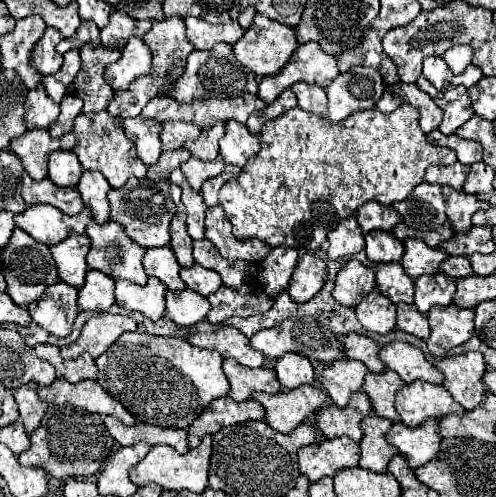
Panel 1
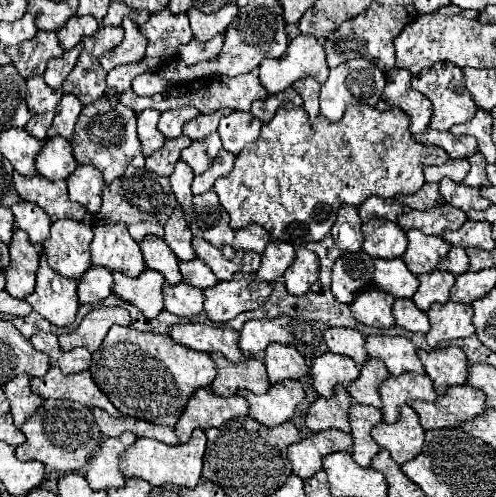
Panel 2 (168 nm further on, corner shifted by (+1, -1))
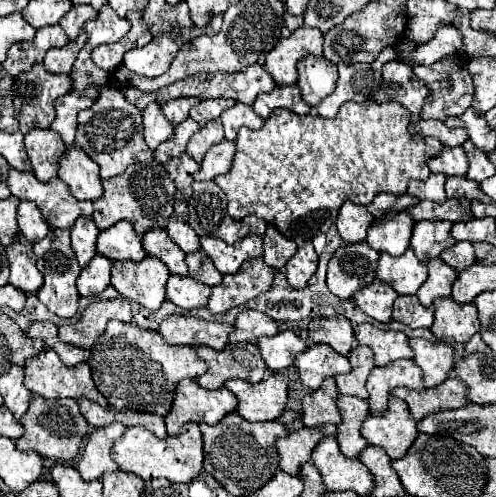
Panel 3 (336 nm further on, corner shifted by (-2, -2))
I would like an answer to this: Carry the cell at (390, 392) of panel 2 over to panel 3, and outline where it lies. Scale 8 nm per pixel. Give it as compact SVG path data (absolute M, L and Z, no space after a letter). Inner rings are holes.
M398 360L390 362L390 366L382 366L370 374L366 388L370 392L368 404L372 416L382 416L388 410L388 398L392 390L398 386L406 386L410 390L426 390L422 380L422 370L414 360Z

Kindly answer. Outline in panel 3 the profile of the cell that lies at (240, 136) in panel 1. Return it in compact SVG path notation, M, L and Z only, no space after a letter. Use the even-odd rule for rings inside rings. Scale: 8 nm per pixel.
M236 102L234 108L222 112L220 120L222 120L224 132L226 132L226 140L230 140L230 142L236 140L238 130L242 126L248 126L252 130L258 130L264 124L264 120L258 114L254 114L252 106L246 106L246 104L240 104L240 102Z

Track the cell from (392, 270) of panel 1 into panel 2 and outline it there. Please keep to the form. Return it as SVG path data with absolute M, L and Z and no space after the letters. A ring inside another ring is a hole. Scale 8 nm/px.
M401 257L395 259L375 259L375 273L373 281L381 291L391 293L393 297L413 297L419 281L417 277L405 267Z

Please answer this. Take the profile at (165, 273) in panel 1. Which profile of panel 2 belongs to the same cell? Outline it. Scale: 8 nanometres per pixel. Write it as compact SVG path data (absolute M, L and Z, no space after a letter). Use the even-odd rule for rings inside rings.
M145 237L145 241L139 241L139 247L147 267L161 271L169 285L181 283L179 261L175 253L169 249L169 245L163 241L163 237Z

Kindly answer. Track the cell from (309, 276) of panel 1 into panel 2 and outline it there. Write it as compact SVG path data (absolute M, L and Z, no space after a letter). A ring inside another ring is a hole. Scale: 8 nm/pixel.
M299 247L295 251L295 261L289 265L283 277L285 277L285 287L291 295L297 295L297 297L305 295L319 277L317 255L307 247Z

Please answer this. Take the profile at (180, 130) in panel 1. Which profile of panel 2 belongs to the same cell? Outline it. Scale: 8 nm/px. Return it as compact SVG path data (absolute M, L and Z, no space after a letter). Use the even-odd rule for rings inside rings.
M191 105L187 107L179 107L179 109L169 109L165 113L161 113L161 119L159 119L159 131L167 137L167 139L173 139L173 137L179 137L181 135L181 129L183 129L183 123L189 121L189 119L195 119L199 115L199 111Z

